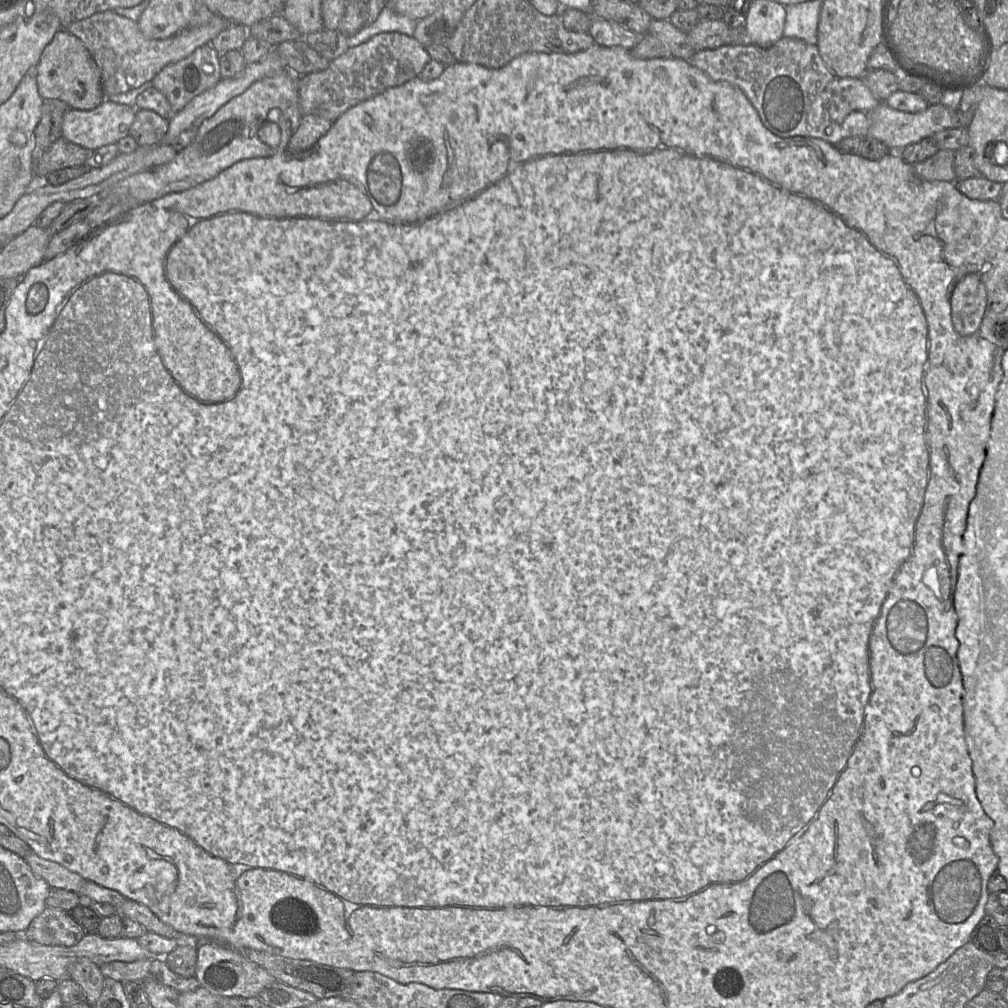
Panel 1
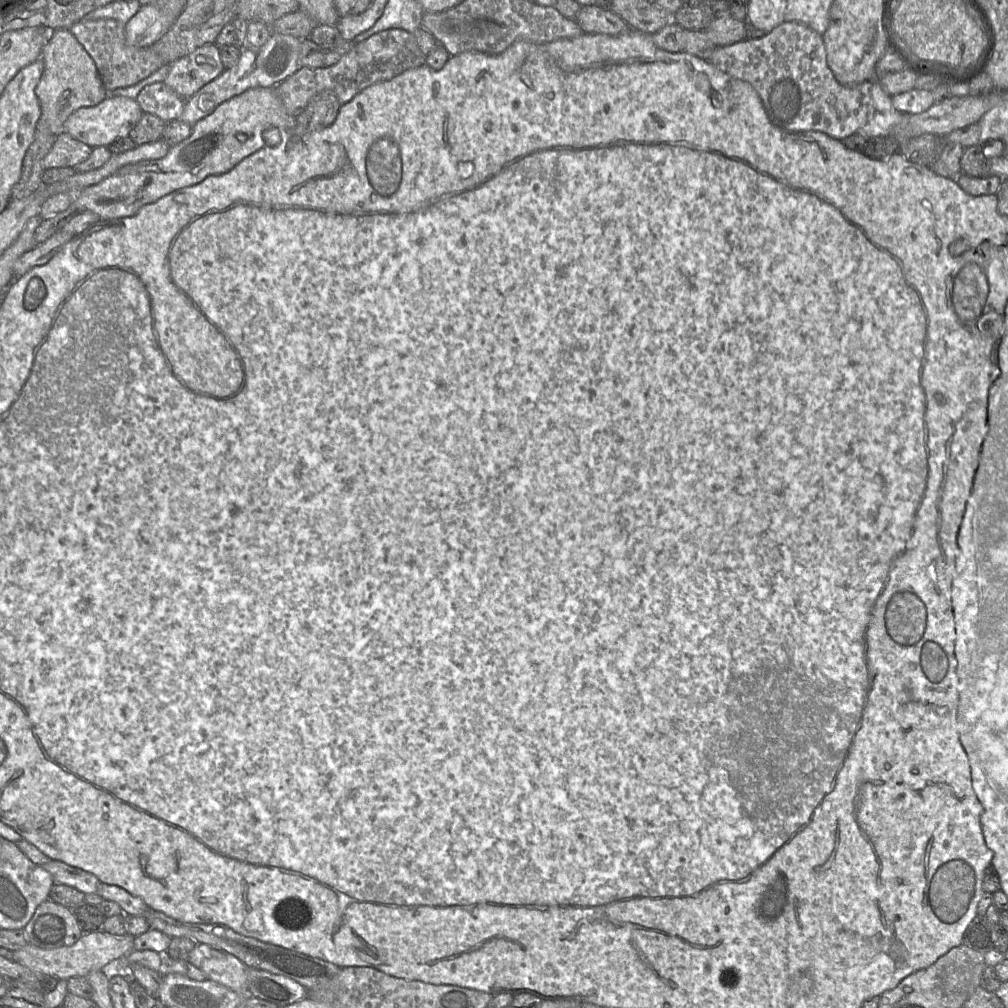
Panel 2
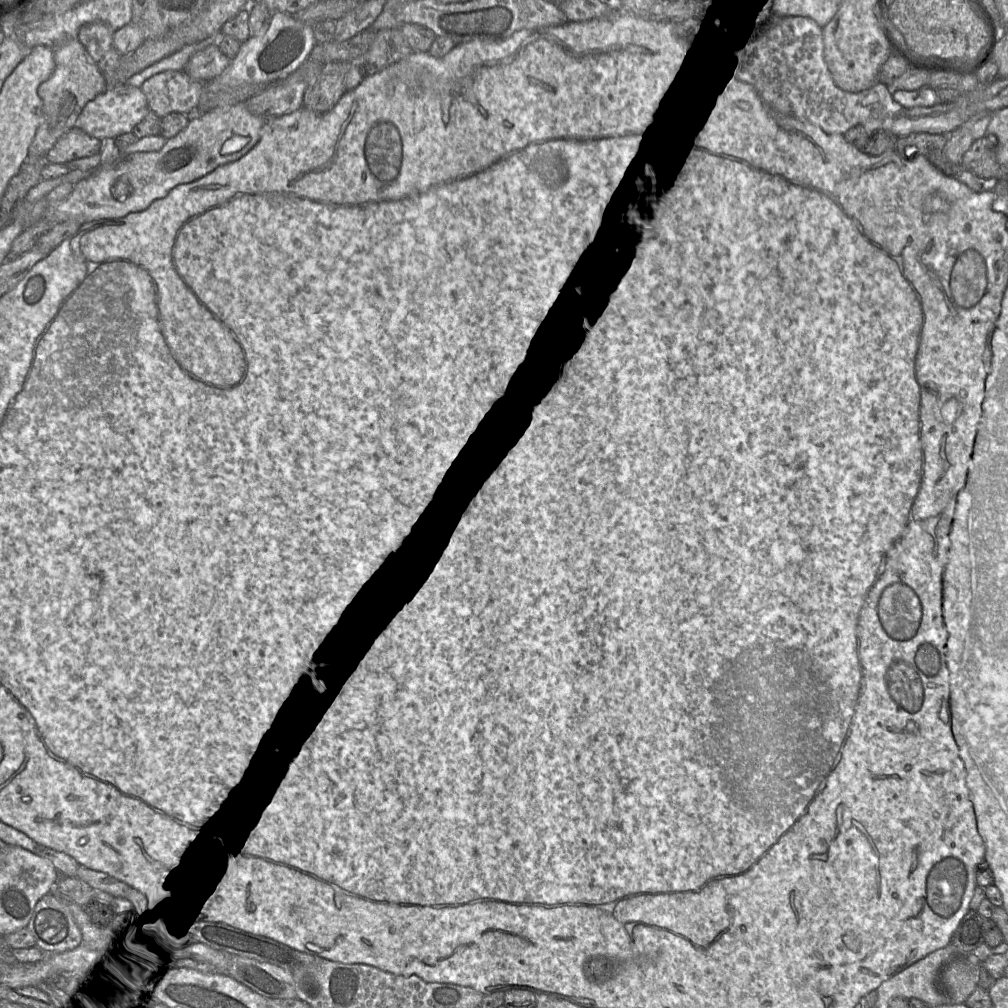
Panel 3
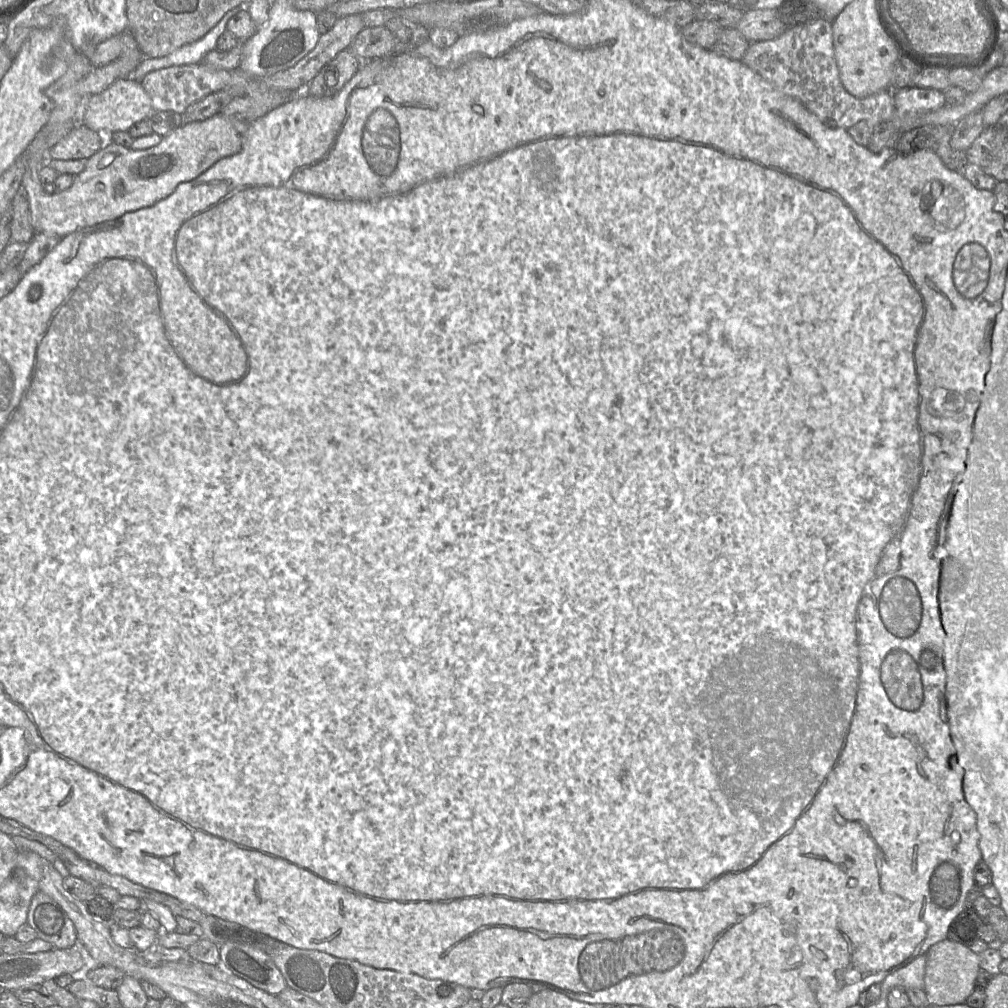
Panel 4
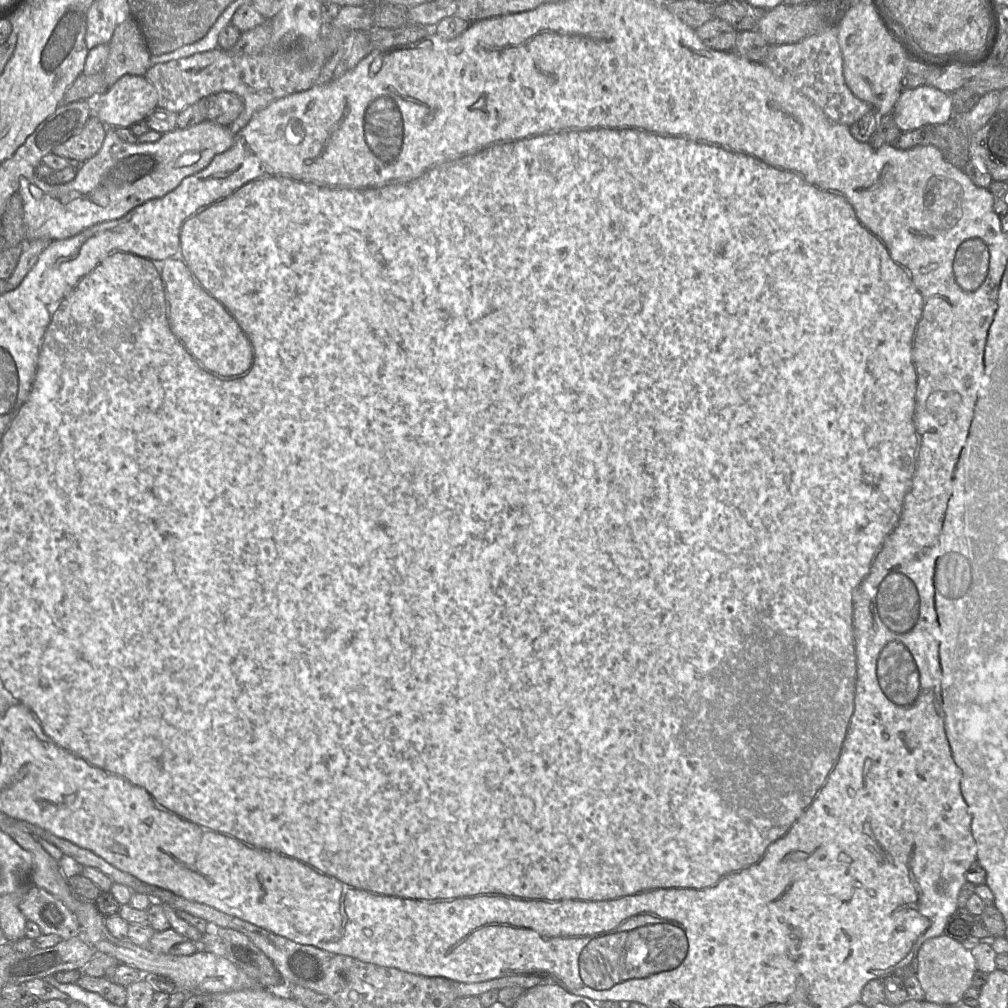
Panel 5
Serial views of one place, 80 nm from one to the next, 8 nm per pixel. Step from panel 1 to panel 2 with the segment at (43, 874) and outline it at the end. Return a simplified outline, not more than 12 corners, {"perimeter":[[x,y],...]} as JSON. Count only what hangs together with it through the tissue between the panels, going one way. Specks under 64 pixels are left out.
{"perimeter":[[59,860],[41,866],[54,884],[96,893],[94,874]]}

